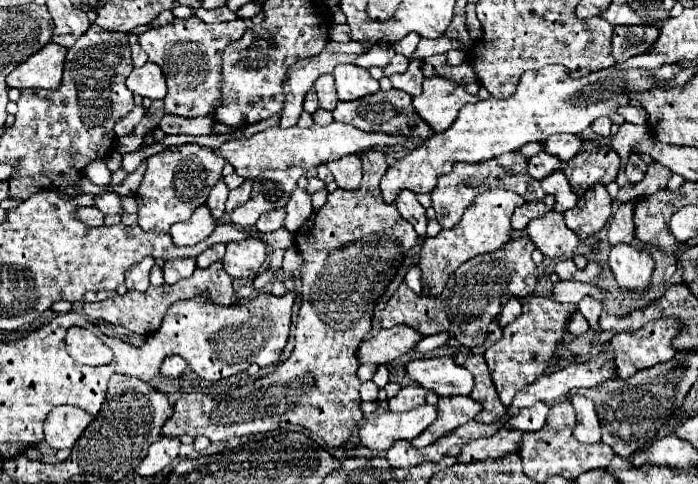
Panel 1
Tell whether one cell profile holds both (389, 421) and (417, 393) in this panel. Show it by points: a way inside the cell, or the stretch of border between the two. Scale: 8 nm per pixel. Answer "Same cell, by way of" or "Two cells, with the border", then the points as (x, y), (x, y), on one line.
Two cells, with the border (388, 410), (391, 410), (392, 412), (402, 413), (409, 412), (410, 410), (413, 410), (414, 408), (421, 406), (422, 404), (436, 405)

